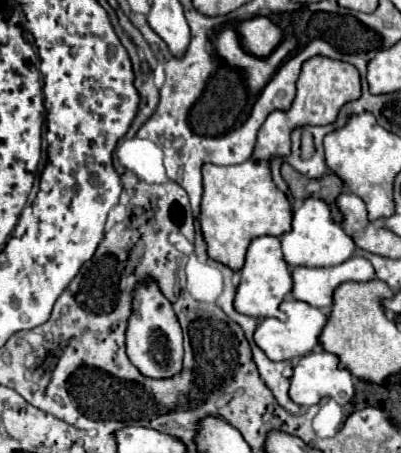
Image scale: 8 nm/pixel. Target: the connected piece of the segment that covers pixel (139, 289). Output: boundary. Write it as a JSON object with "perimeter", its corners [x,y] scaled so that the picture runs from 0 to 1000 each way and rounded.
{"perimeter":[[[367,614],[332,640],[332,680],[317,715],[317,786],[372,834],[416,834],[451,821],[456,742],[426,667],[406,653],[392,623]]]}

